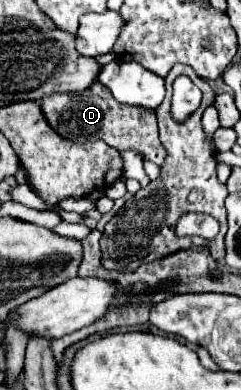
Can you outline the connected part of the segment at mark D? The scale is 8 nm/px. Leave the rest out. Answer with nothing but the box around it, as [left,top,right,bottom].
[41,81,167,165]

